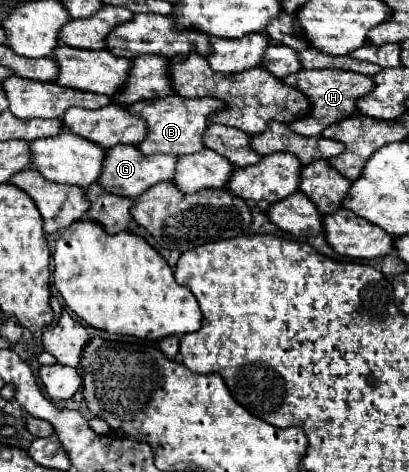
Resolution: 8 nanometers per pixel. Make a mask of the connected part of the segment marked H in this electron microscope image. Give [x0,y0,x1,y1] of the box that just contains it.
[282,70,374,136]

